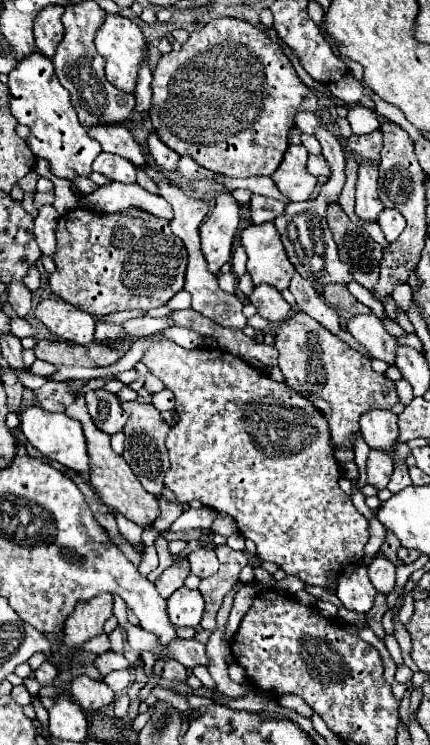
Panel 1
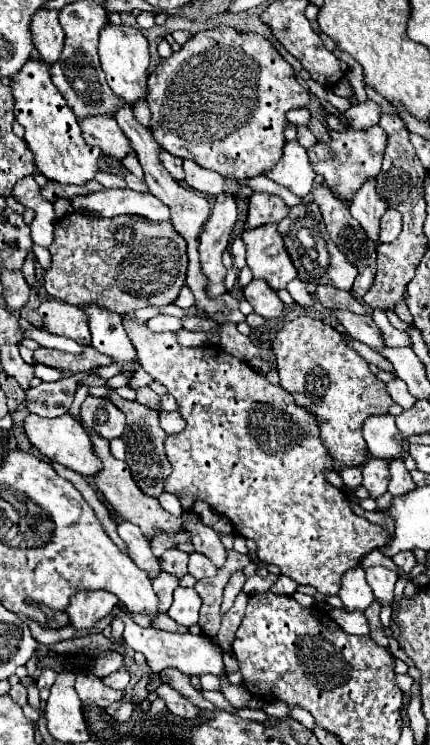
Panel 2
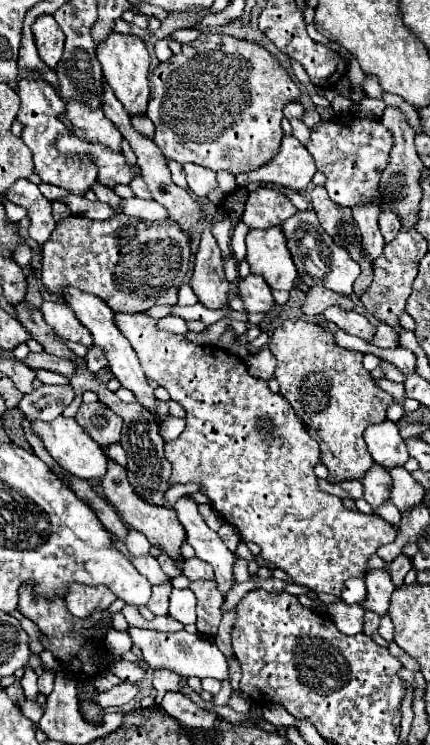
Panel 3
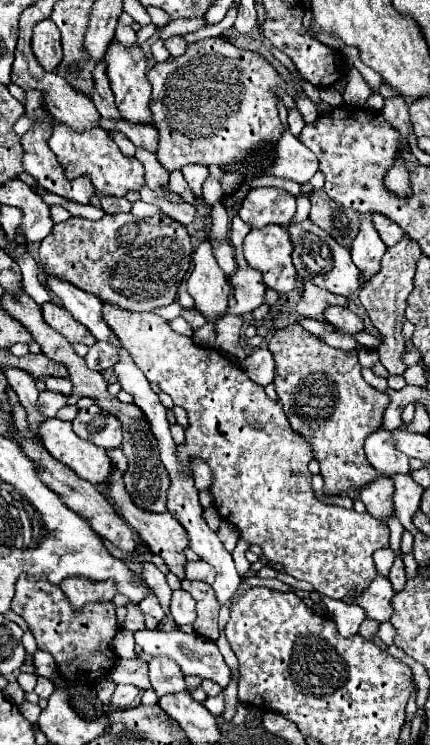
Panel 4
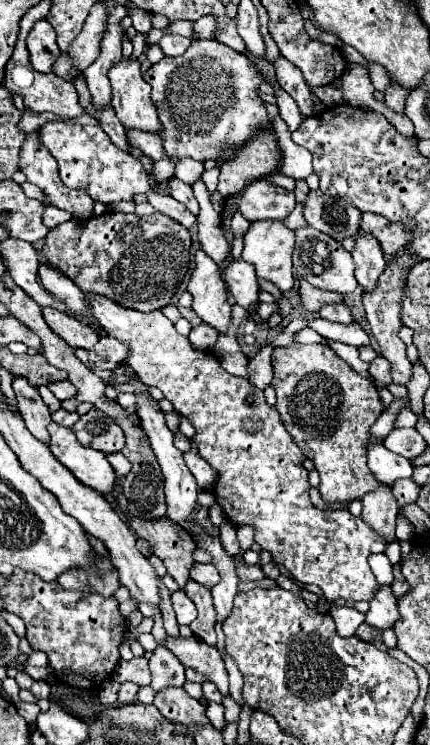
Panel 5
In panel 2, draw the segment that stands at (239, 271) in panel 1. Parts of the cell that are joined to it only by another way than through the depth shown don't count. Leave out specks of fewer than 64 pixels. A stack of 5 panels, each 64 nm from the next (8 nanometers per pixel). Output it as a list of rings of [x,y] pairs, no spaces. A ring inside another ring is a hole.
[[[234,238],[234,242],[232,242],[232,258],[234,258],[234,266],[238,270],[242,270],[246,266],[246,248],[244,248],[242,238]]]

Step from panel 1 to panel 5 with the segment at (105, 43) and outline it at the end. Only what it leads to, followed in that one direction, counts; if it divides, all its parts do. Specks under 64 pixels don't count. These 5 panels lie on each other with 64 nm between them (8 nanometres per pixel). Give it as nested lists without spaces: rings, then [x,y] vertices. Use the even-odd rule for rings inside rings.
[[[120,58],[108,72],[112,106],[126,128],[158,132],[160,122],[150,100],[150,84],[142,80],[138,58]]]

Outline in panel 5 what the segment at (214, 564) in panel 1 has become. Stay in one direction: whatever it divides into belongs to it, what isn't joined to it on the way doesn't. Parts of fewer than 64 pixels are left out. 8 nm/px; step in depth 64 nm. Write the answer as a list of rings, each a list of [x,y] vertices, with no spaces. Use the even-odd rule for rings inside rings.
[[[194,564],[194,568],[190,570],[190,578],[212,588],[220,580],[220,574],[216,568],[212,568],[212,564]]]

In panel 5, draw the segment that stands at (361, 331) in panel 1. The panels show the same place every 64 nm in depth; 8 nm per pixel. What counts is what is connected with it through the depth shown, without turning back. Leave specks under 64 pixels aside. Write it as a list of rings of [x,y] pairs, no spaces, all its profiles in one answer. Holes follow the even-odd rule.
[[[328,304],[320,310],[320,316],[330,320],[330,322],[338,322],[338,324],[352,324],[352,312],[346,304]]]

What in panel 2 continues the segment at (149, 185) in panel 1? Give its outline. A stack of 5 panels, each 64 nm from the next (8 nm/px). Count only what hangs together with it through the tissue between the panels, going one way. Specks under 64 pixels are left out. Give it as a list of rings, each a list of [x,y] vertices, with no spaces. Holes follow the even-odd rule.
[[[130,152],[130,154],[128,154],[124,160],[122,160],[122,164],[126,166],[126,168],[128,168],[132,174],[135,174],[136,177],[139,177],[142,182],[145,182],[143,169],[135,152]]]

